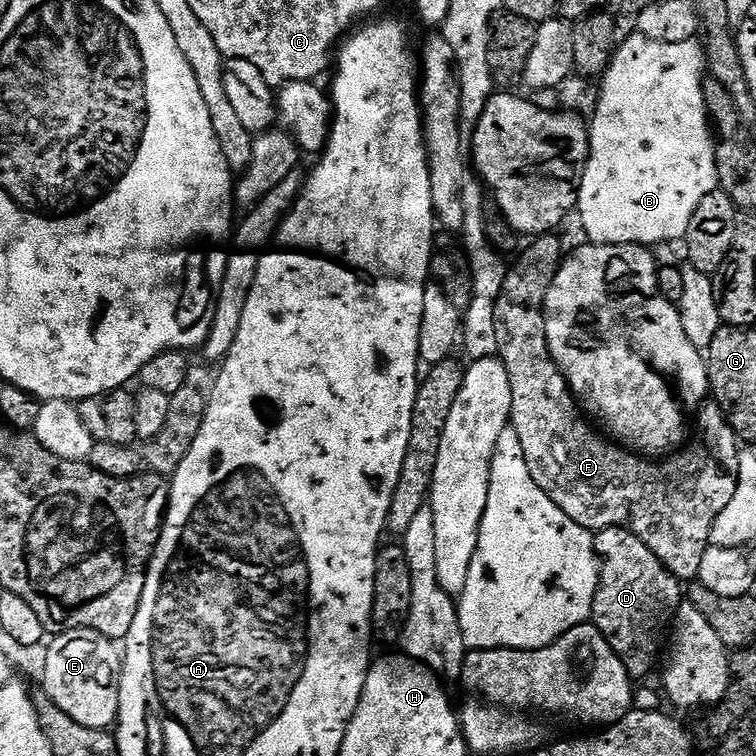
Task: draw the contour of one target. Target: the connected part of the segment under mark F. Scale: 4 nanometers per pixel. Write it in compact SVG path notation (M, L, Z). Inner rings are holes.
M556 234L537 236L531 242L525 243L522 251L511 261L507 269L502 292L498 295L497 305L494 306L498 358L506 366L506 374L510 374L512 395L510 427L518 434L518 442L522 442L522 454L526 454L530 478L534 478L538 487L565 514L574 518L578 526L589 530L624 527L638 538L642 538L642 542L646 542L646 546L654 550L662 566L669 568L677 580L695 581L700 575L702 554L706 554L710 546L718 514L726 510L726 505L730 498L734 498L734 490L738 486L738 466L742 448L738 443L736 431L730 426L719 404L708 402L699 409L695 417L696 432L694 428L694 435L687 447L667 458L645 458L615 442L607 444L599 436L601 433L580 417L581 409L568 383L564 381L560 367L550 354L544 321L544 303L565 256L566 251L564 252Z

